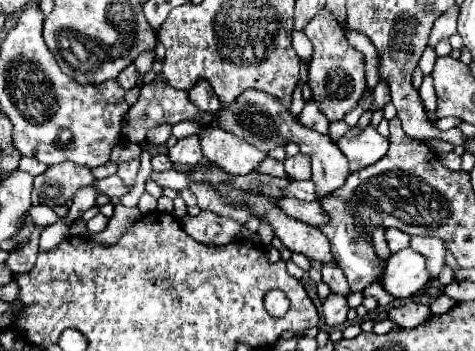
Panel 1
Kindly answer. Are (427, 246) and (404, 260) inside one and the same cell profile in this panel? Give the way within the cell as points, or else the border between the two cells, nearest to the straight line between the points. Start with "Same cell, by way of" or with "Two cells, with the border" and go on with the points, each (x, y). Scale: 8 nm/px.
Two cells, with the border (410, 248), (413, 251), (419, 253), (419, 255), (422, 255), (426, 259), (426, 266), (430, 275), (430, 283)

